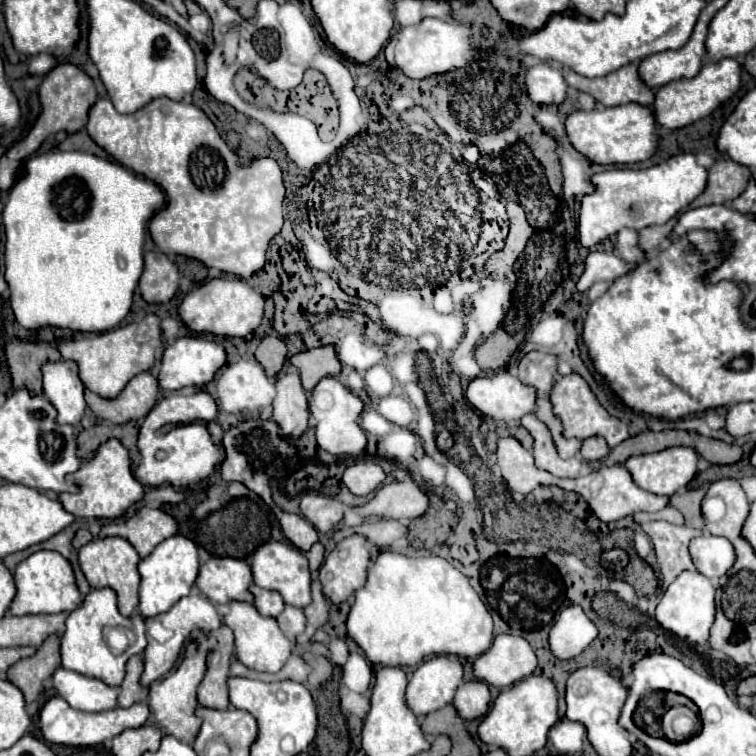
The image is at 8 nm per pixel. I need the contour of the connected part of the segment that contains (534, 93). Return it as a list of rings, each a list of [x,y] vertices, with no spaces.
[[[540,62],[526,72],[526,90],[536,104],[560,104],[566,98],[566,80],[562,70]]]

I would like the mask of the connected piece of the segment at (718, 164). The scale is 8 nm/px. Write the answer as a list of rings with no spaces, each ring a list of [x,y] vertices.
[[[716,160],[708,170],[708,186],[706,190],[690,204],[690,208],[710,206],[710,204],[726,204],[738,198],[746,188],[750,178],[750,170],[732,160]]]

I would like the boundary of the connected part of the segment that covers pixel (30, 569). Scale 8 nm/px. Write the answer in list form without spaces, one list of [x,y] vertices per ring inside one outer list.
[[[40,550],[22,560],[14,572],[16,596],[12,600],[10,612],[16,616],[24,614],[54,614],[54,612],[72,612],[80,606],[82,596],[76,588],[76,578],[70,562],[58,552]]]

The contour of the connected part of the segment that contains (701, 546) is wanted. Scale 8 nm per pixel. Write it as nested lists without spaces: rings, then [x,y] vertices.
[[[702,534],[690,542],[690,556],[696,570],[708,578],[724,576],[734,564],[732,544],[712,534]]]

